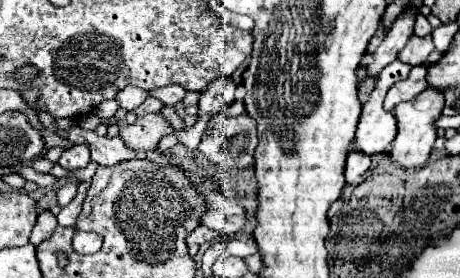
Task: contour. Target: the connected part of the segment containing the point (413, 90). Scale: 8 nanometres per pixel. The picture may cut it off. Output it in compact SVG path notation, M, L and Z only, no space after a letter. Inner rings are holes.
M420 65L420 67L414 67L412 73L408 75L408 79L404 81L398 81L396 85L392 85L386 93L386 99L384 99L384 109L386 111L394 111L394 107L402 101L412 101L418 97L418 93L422 93L426 89L426 65Z

